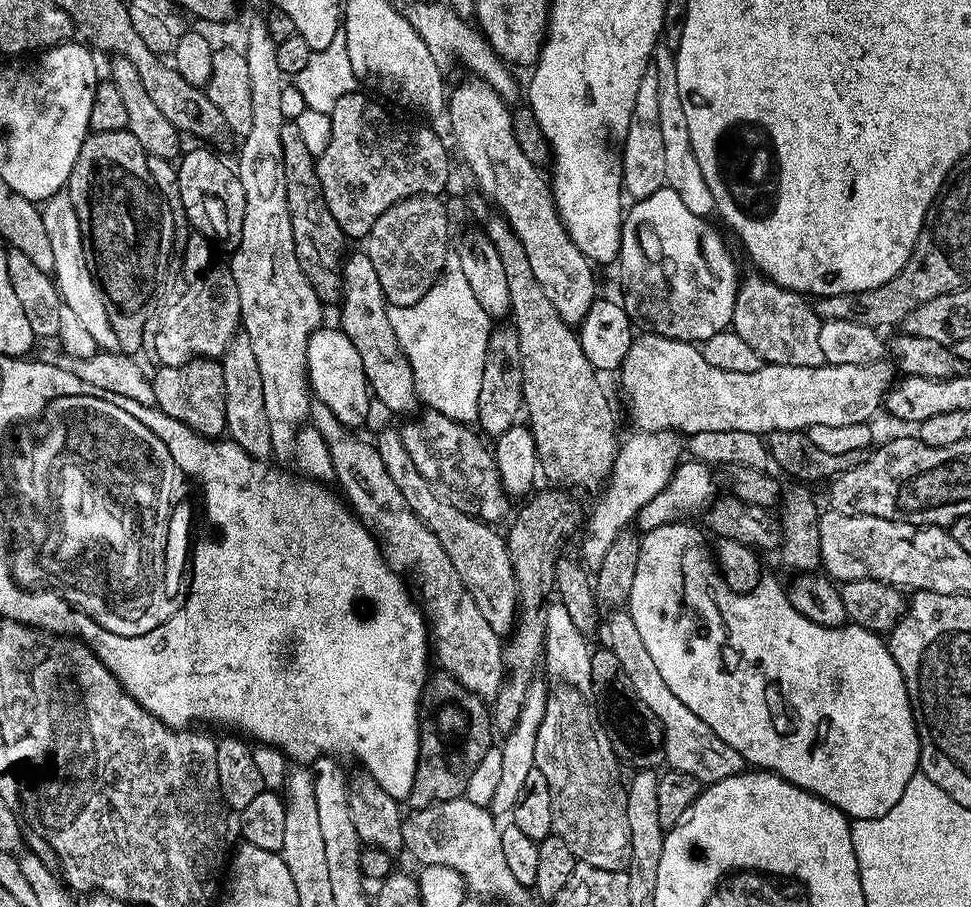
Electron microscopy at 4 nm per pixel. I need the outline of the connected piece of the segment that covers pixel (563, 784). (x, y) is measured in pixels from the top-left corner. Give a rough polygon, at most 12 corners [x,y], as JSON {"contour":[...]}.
{"contour":[[547,607],[534,764],[579,863],[632,858],[590,640]]}

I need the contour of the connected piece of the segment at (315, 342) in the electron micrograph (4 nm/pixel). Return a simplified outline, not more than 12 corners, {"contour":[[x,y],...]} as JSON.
{"contour":[[339,327],[307,350],[312,394],[349,430],[374,399],[362,357]]}

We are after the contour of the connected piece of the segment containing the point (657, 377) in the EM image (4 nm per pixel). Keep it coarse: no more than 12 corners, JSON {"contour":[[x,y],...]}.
{"contour":[[637,335],[618,377],[641,432],[869,423],[894,383],[869,364],[710,366]]}

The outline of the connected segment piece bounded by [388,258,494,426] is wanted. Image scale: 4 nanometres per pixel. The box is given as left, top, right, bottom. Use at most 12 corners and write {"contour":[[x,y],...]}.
{"contour":[[459,259],[389,307],[419,403],[475,425],[494,320]]}

